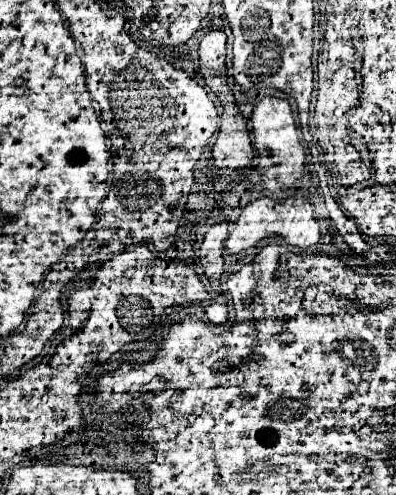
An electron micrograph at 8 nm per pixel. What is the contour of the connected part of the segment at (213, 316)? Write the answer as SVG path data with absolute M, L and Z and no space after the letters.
M213 302L205 311L208 320L213 324L223 324L229 320L227 307L224 304Z

